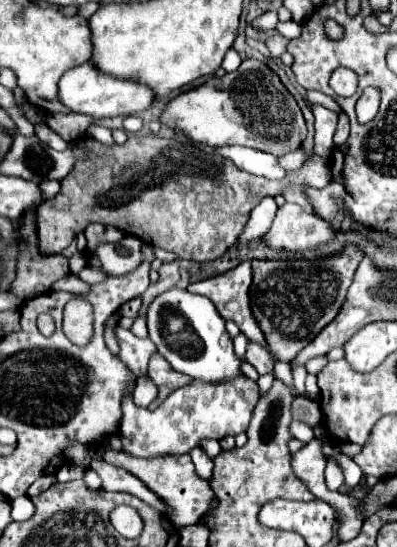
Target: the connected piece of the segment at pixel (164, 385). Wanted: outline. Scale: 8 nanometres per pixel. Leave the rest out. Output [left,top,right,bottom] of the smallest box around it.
[149,353,191,411]

